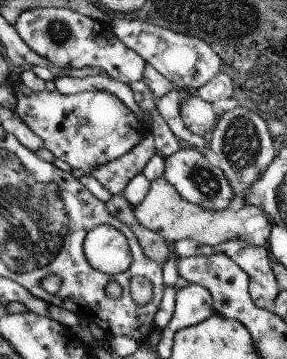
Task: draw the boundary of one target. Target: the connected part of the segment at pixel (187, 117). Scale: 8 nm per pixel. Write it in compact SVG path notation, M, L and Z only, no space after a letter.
M196 92L189 93L184 99L184 103L180 105L180 114L183 115L184 125L188 131L200 137L212 130L217 122L211 102L198 97Z

